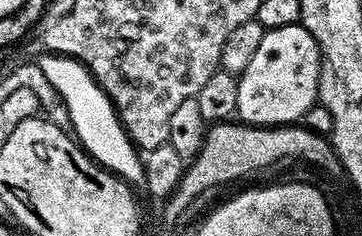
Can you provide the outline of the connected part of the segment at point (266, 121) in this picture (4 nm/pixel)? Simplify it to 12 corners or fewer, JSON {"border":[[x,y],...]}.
{"border":[[265,29],[238,75],[239,121],[296,124],[320,97],[320,49]]}

